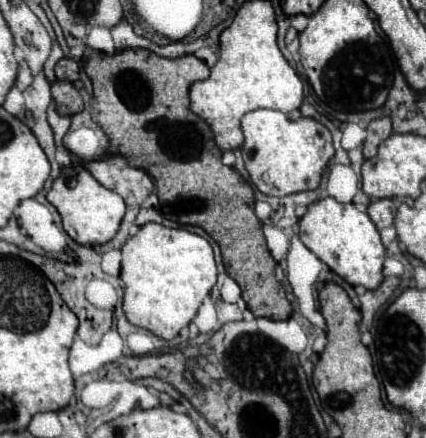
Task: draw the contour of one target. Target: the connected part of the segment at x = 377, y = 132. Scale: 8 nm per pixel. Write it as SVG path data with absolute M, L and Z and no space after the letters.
M390 117L374 119L374 121L368 123L366 131L368 131L368 137L366 137L366 141L364 141L364 157L370 159L370 157L376 155L378 145L380 145L386 137L392 135L392 121L390 121Z

